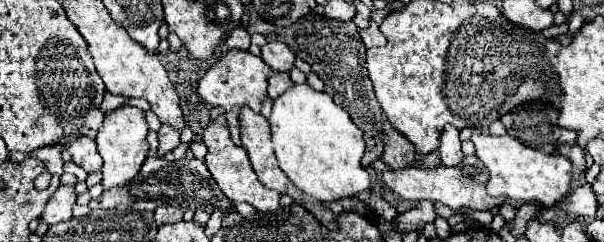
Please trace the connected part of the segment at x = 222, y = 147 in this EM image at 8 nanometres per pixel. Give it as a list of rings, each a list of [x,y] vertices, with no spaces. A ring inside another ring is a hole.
[[[219,115],[215,121],[209,123],[209,127],[205,129],[203,133],[203,143],[207,145],[207,155],[205,155],[205,165],[209,169],[209,173],[213,175],[213,179],[217,181],[219,189],[229,197],[229,201],[233,203],[249,203],[253,205],[257,211],[261,213],[279,213],[281,207],[279,207],[279,193],[263,187],[249,163],[249,157],[247,157],[247,151],[239,145],[235,145],[229,137],[229,127],[227,127],[227,119],[225,115]]]

